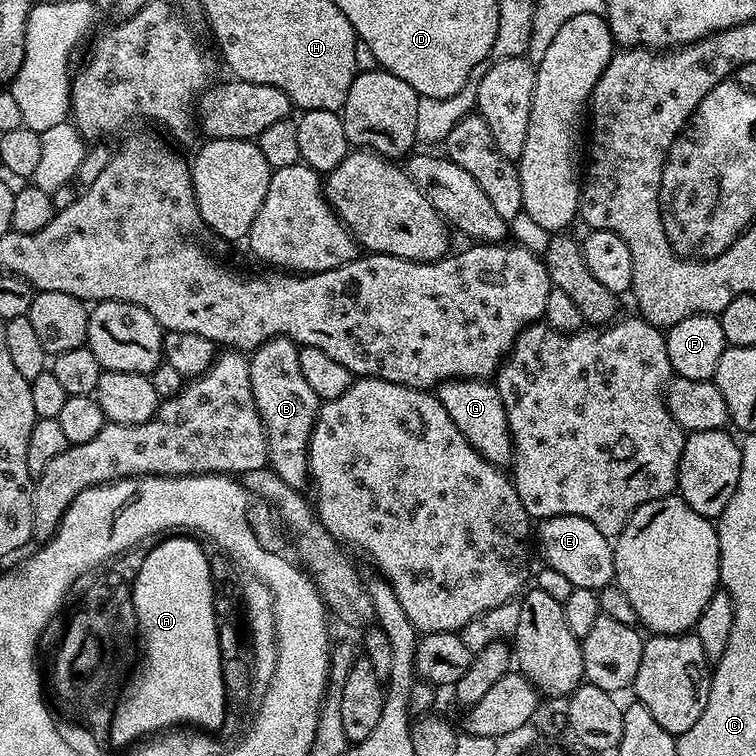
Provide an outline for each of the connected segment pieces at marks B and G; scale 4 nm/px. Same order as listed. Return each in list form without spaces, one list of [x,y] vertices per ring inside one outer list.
[[[287,338],[267,340],[248,356],[248,365],[254,402],[258,406],[258,414],[262,418],[262,426],[268,439],[270,468],[287,486],[300,490],[310,480],[308,443],[322,401],[314,394],[314,390],[310,390],[306,378],[302,378],[302,365],[298,362],[299,353],[300,348]]]
[[[445,380],[439,385],[438,395],[446,414],[454,421],[454,426],[462,430],[464,437],[492,464],[508,466],[512,462],[512,435],[508,433],[508,420],[504,416],[504,403],[495,383],[484,380]]]

